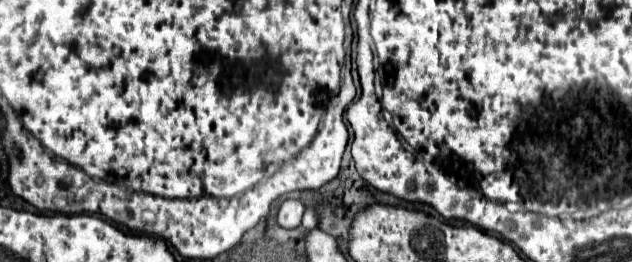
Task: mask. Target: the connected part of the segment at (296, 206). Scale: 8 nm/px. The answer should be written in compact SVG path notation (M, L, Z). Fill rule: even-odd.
M284 200L278 210L276 222L282 228L298 228L302 222L302 214L304 214L304 204L300 200Z

